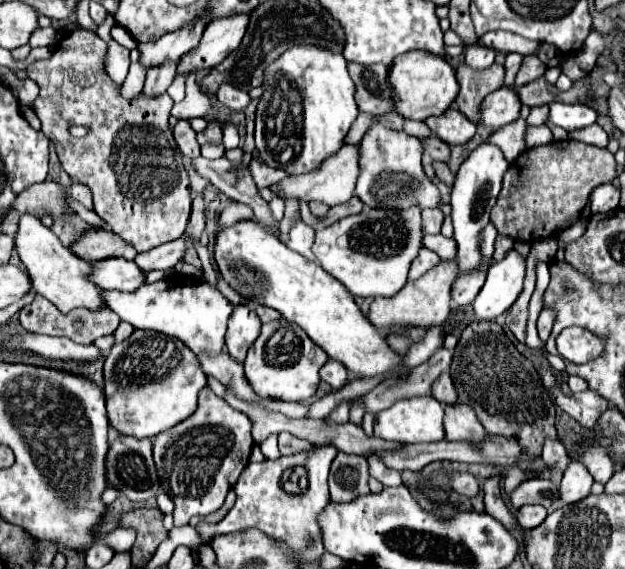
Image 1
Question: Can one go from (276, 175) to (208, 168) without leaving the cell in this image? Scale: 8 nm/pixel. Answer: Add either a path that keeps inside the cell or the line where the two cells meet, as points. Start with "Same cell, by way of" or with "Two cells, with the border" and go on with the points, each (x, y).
Two cells, with the border (253, 160), (251, 162), (251, 172), (254, 181), (256, 182), (256, 185), (259, 189)

